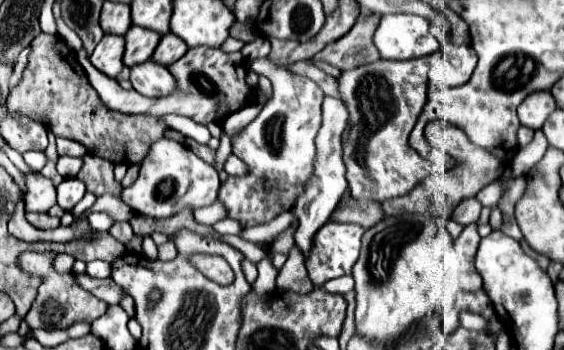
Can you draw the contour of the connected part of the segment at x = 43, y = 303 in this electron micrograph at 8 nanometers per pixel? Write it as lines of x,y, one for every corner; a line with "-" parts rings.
23,252
23,270
29,274
37,274
43,276
43,284
39,286
39,294
31,306
31,310
25,316
25,322
31,330
35,328
43,328
43,330
65,330
75,322
93,322
95,318
99,318
105,310
107,304
99,298
95,298
91,292
83,290
73,274
57,274
51,266
55,254
37,254
37,252

